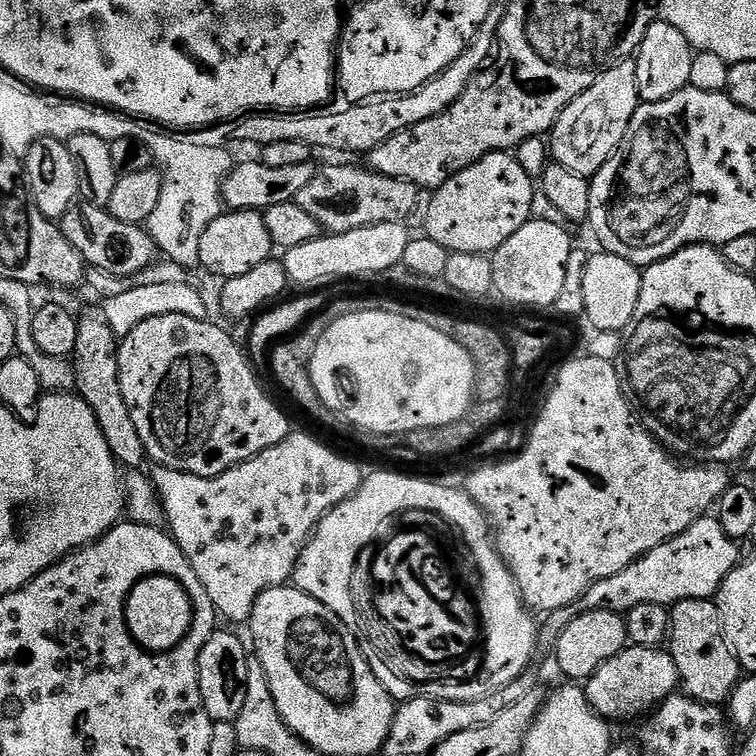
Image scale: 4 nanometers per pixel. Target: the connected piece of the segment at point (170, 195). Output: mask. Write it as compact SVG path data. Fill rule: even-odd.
M68 98L52 99L52 108L48 108L48 124L52 124L52 138L55 140L66 142L78 134L94 134L109 142L118 138L132 138L145 144L151 150L155 163L162 169L158 206L146 222L146 231L161 257L187 270L199 265L202 234L206 234L206 226L210 226L210 222L222 214L224 180L234 167L234 159L227 147L190 146L163 136L155 127L125 116L122 112L107 108L101 112L84 112L84 102L73 102Z

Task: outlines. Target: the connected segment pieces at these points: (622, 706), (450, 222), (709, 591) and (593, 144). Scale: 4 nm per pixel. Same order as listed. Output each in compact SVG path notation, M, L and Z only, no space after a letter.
M629 645L590 676L584 689L592 708L604 719L615 722L649 713L678 687L677 667L667 649Z
M491 152L474 166L454 174L441 188L433 191L429 214L423 231L434 242L446 246L449 253L482 252L491 254L506 242L506 238L533 219L532 197L534 180L518 166L515 155L507 152Z
M715 515L701 516L682 534L638 557L633 564L626 566L626 570L610 578L602 578L602 582L594 582L594 586L584 591L583 607L589 612L603 610L627 614L634 606L642 606L642 602L671 606L683 600L715 597L724 579L741 563L740 548L741 545L722 530Z
M635 59L623 60L601 74L590 90L574 98L574 102L562 110L550 133L551 159L566 166L566 170L574 170L574 174L579 176L595 176L598 169L618 150L641 103Z

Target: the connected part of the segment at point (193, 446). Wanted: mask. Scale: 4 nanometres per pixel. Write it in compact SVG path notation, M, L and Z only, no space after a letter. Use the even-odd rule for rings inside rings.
M166 314L158 318L146 318L142 326L134 326L132 333L123 337L118 344L118 370L120 371L122 398L130 410L130 418L134 418L134 426L138 429L138 438L142 438L142 446L147 459L151 463L153 460L153 465L161 468L170 468L174 472L189 472L195 476L220 476L234 465L262 454L262 450L270 450L270 446L278 446L278 442L282 442L290 435L287 414L260 389L260 384L256 381L255 374L252 373L251 366L253 365L242 351L241 345L239 348L232 341L230 333L223 332L218 325L212 323L211 319L186 318L186 314Z

